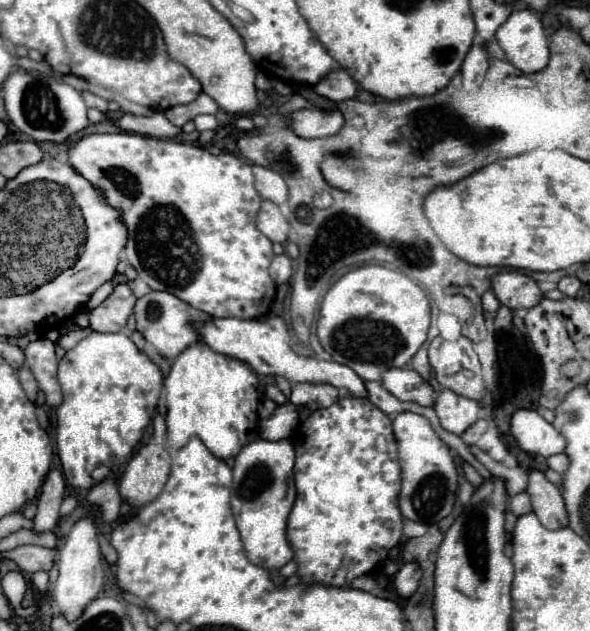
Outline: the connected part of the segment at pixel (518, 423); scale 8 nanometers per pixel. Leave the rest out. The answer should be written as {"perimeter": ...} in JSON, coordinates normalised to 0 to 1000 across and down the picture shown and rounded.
{"perimeter":[[[878,650],[868,659],[864,681],[878,707],[898,719],[929,726],[959,710],[959,694],[953,694],[953,688],[905,650]]]}

